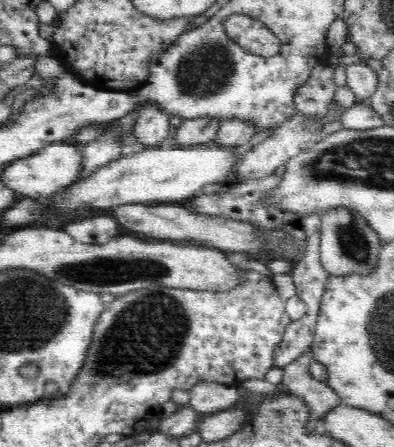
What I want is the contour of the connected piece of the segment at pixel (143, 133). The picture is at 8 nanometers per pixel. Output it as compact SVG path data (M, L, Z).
M145 107L139 109L139 118L133 129L133 141L140 148L155 148L165 139L169 138L174 129L170 126L172 120L166 112L157 107Z

